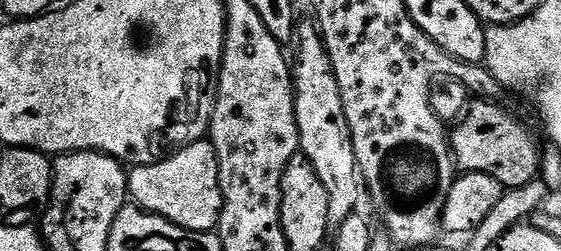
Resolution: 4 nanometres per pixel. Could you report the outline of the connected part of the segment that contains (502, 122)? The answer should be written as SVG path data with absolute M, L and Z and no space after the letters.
M498 102L471 103L467 113L453 125L449 133L450 150L457 167L463 173L488 174L500 182L503 189L523 187L539 179L540 147L534 136Z

